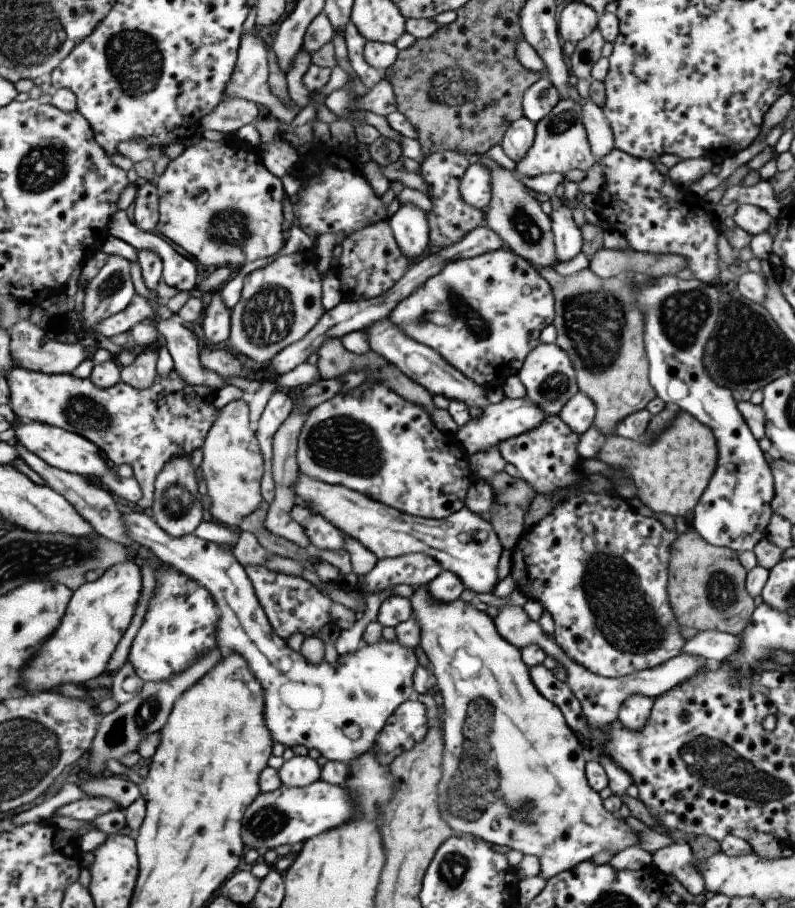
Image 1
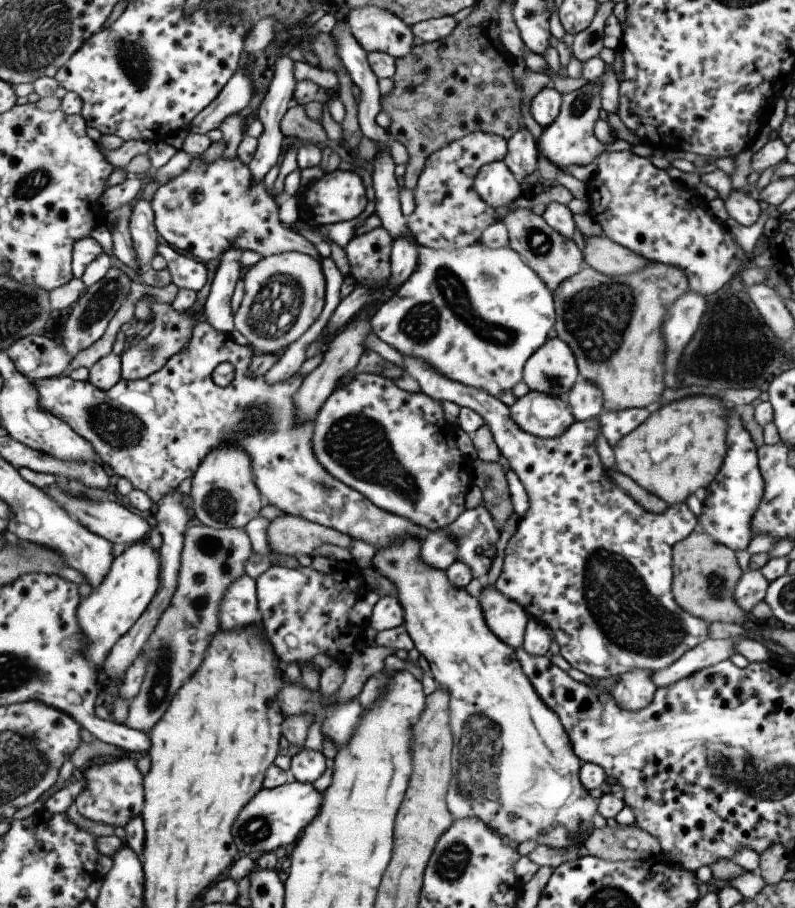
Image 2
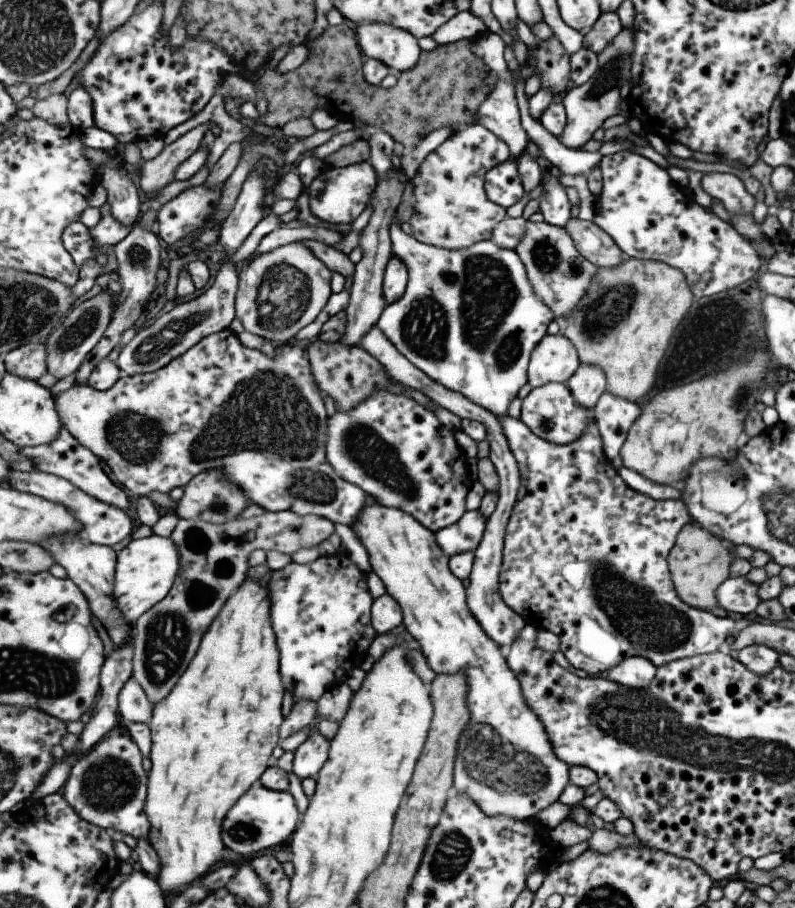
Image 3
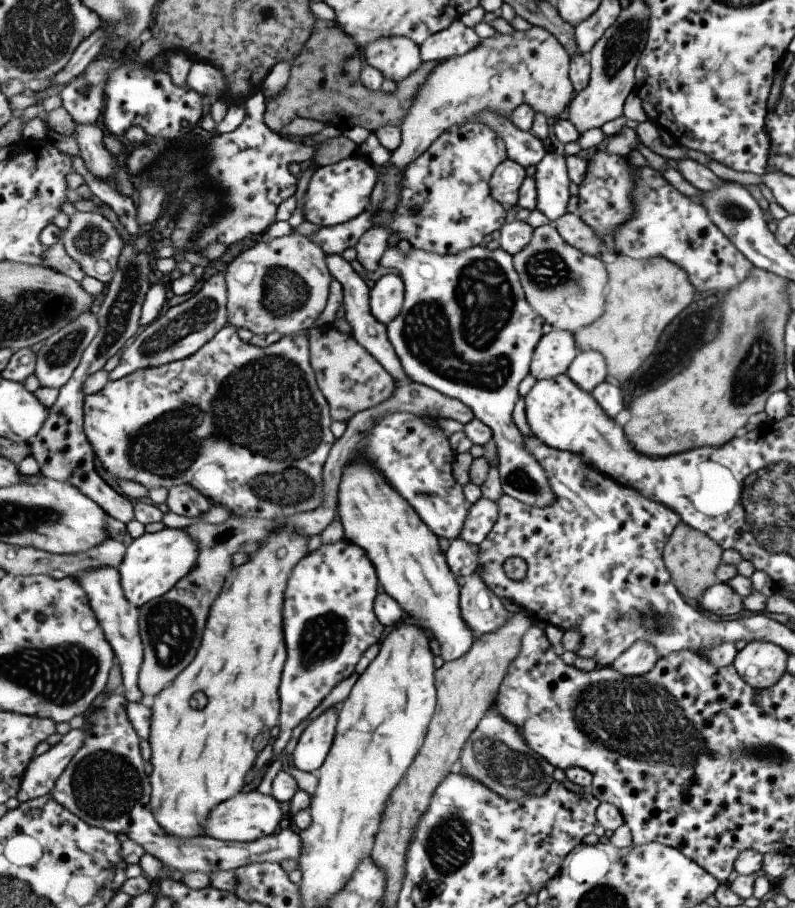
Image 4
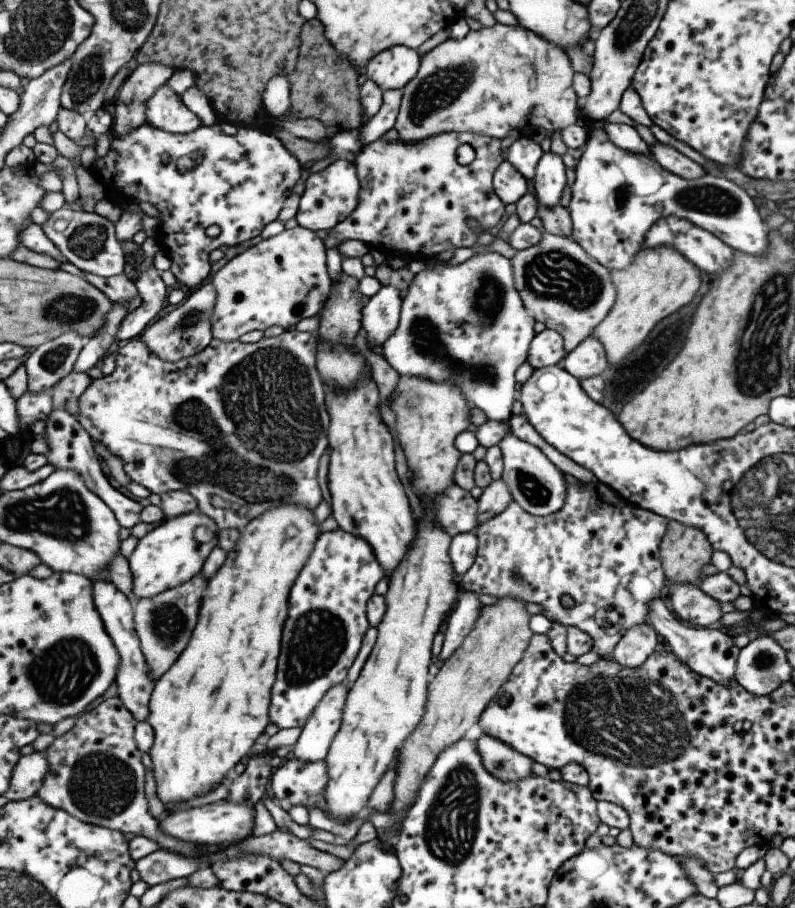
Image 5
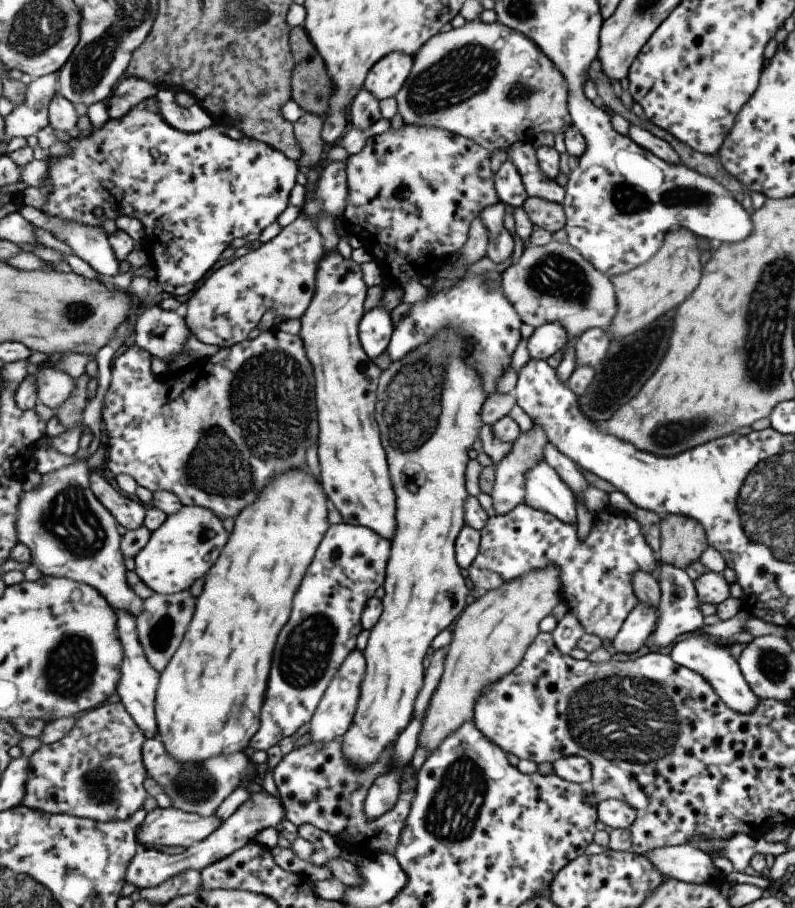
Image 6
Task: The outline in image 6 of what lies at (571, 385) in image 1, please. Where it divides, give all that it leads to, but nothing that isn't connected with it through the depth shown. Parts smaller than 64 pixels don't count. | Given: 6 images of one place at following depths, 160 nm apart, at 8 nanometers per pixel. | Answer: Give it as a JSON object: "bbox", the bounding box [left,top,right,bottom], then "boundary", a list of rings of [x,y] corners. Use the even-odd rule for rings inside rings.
{"bbox":[526,322,568,360],"boundary":[[[560,322],[547,323],[537,327],[526,341],[531,358],[547,360],[549,356],[565,348],[568,332]]]}

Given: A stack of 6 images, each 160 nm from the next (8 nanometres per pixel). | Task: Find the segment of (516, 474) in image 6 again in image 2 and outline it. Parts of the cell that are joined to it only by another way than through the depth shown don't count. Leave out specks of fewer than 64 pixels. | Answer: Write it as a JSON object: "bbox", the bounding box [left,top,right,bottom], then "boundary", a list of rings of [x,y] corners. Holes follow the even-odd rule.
{"bbox":[421,530,459,571],"boundary":[[[445,530],[431,531],[423,540],[421,560],[429,566],[447,571],[457,561],[457,550],[459,548],[455,540],[451,540],[451,536]]]}

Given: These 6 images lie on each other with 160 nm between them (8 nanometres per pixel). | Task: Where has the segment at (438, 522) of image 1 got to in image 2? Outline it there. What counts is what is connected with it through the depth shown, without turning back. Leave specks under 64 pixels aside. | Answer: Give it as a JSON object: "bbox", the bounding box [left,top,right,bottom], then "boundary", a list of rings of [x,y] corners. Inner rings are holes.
{"bbox":[33,320,501,579],"boundary":[[[203,320],[195,326],[189,348],[173,356],[162,370],[149,378],[123,378],[111,390],[100,390],[90,381],[77,381],[65,375],[35,380],[33,384],[39,390],[39,406],[43,410],[61,418],[72,430],[83,436],[87,442],[91,442],[95,452],[99,454],[100,461],[113,476],[128,479],[134,488],[145,492],[155,504],[160,503],[173,490],[178,490],[187,478],[194,477],[211,450],[229,444],[243,446],[251,454],[257,486],[266,504],[277,506],[289,515],[296,515],[343,532],[353,539],[370,544],[376,552],[383,548],[387,550],[387,546],[393,546],[397,542],[403,544],[407,538],[423,541],[430,532],[425,526],[419,526],[407,518],[379,508],[361,492],[343,484],[319,464],[313,450],[315,421],[299,424],[293,404],[293,396],[303,386],[305,377],[295,374],[287,382],[271,386],[264,376],[253,376],[253,351],[248,344],[239,346],[230,335],[221,334],[219,330],[215,330],[215,326]],[[222,362],[230,363],[234,367],[234,379],[224,388],[213,382],[213,370]],[[484,505],[471,510],[466,509],[453,524],[445,526],[443,530],[451,536],[451,540],[455,540],[459,548],[457,561],[465,562],[473,570],[473,578],[484,579],[493,566],[493,560],[497,556],[497,542],[501,538],[501,530],[491,516],[491,512]]]}

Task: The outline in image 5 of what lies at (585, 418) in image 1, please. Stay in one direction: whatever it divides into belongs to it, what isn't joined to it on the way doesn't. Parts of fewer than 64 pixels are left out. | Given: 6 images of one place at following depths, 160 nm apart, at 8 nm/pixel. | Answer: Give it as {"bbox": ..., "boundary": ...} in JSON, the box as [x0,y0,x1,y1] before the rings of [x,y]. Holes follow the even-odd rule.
{"bbox":[562,335,610,380],"boundary":[[[592,335],[566,356],[562,366],[577,379],[585,380],[602,376],[610,362],[603,344]]]}

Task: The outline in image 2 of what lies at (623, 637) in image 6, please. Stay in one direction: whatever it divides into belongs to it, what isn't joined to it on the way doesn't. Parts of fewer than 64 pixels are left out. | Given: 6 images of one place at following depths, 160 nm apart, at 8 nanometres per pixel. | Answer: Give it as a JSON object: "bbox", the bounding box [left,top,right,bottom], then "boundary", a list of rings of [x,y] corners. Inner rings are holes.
{"bbox":[611,668,656,712],"boundary":[[[641,668],[621,674],[611,692],[617,706],[627,712],[639,712],[649,706],[656,690],[651,682],[651,674],[651,670]]]}

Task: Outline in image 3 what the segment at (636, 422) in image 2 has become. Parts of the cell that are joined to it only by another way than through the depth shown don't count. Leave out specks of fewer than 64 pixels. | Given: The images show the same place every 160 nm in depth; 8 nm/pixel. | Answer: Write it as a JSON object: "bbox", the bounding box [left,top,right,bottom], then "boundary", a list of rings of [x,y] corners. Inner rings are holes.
{"bbox":[592,392,643,469],"boundary":[[[605,392],[592,415],[601,432],[607,458],[615,469],[623,467],[621,450],[637,418],[643,414],[643,405]]]}

